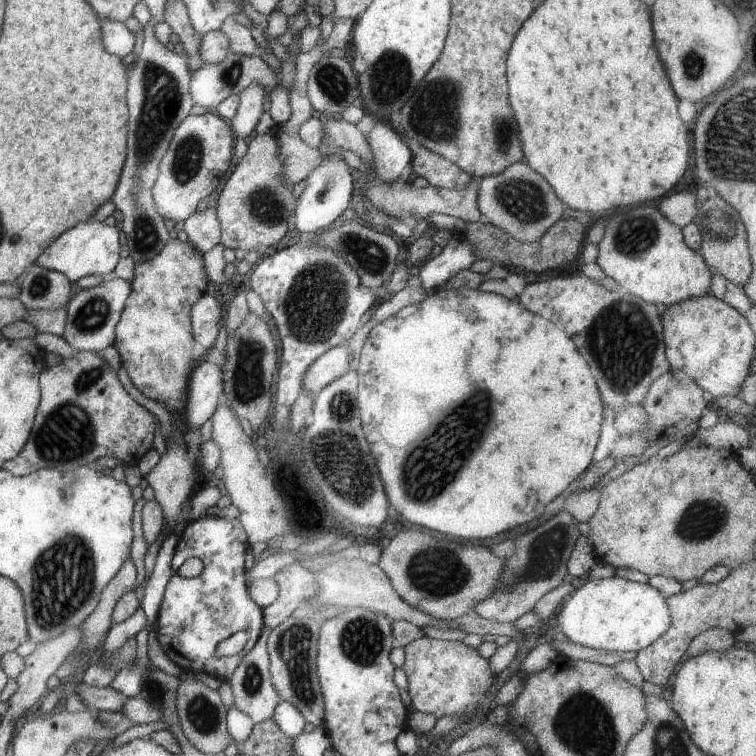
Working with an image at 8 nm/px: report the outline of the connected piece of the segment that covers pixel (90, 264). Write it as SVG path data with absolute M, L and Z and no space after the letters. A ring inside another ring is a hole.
M81 221L62 232L35 259L37 266L65 274L69 282L76 282L81 276L89 274L112 275L115 264L124 249L121 245L122 235L118 226L108 226L99 221Z

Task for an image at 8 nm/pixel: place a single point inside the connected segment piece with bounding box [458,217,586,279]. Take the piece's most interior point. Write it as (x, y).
(559, 244)

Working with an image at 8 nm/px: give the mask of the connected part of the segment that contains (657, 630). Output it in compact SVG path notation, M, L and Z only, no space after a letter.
M615 576L598 580L587 579L585 582L576 583L576 589L569 596L565 596L555 615L557 627L567 640L573 644L609 652L639 652L655 642L669 628L671 622L663 594L647 582L639 584Z

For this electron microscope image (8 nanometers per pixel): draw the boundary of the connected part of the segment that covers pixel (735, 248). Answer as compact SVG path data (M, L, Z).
M719 195L707 198L697 208L692 222L697 225L700 232L700 247L698 253L708 266L712 275L721 274L723 278L742 287L751 274L752 266L748 252L746 230L735 208L731 208Z

